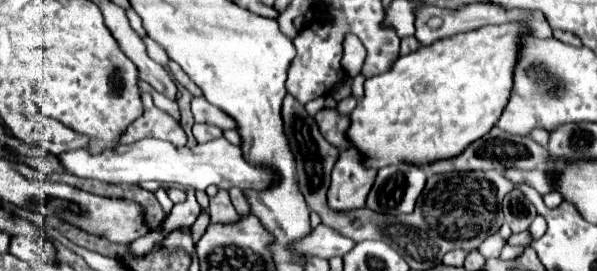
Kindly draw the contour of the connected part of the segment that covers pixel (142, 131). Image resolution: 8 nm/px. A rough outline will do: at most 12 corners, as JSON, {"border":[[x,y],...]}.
{"border":[[142,93],[144,115],[120,143],[144,137],[186,145],[184,129]]}

